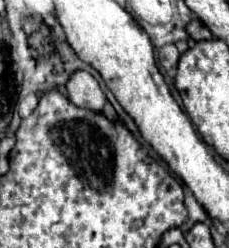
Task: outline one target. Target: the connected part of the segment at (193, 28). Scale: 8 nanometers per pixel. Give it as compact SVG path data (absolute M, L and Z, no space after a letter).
M193 20L193 22L189 22L187 24L187 34L193 38L193 40L211 40L213 38L213 34L209 32L209 28L203 24L203 22L199 22L199 20Z

